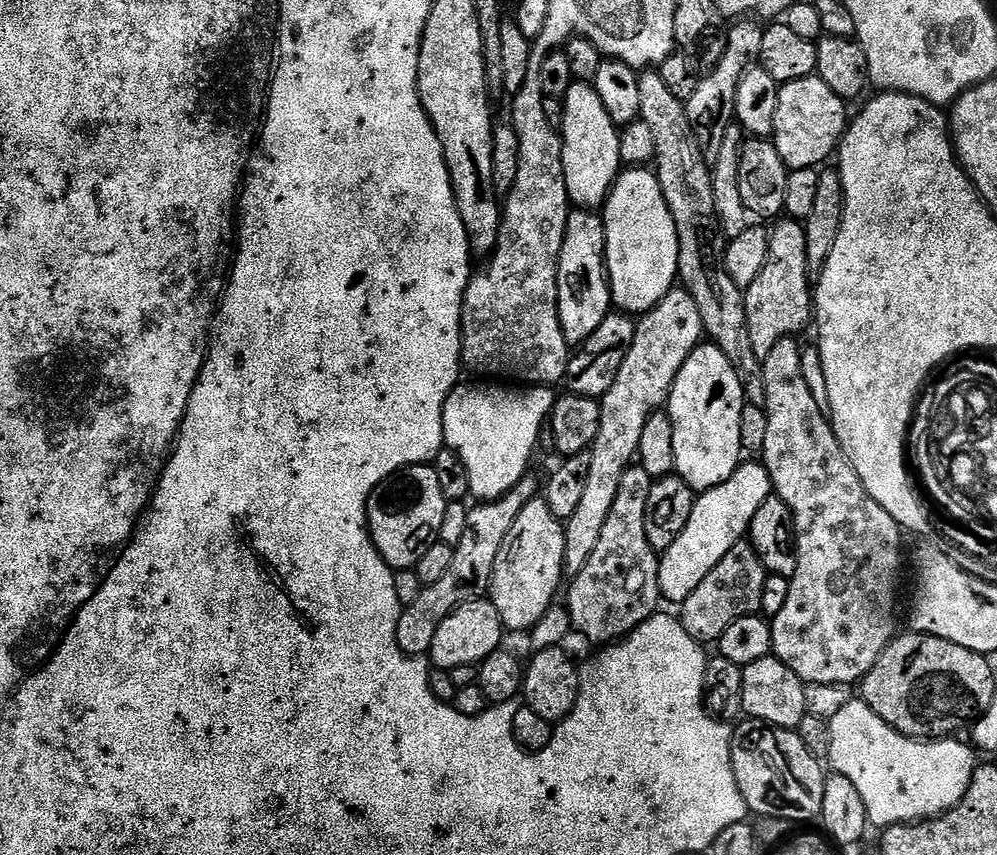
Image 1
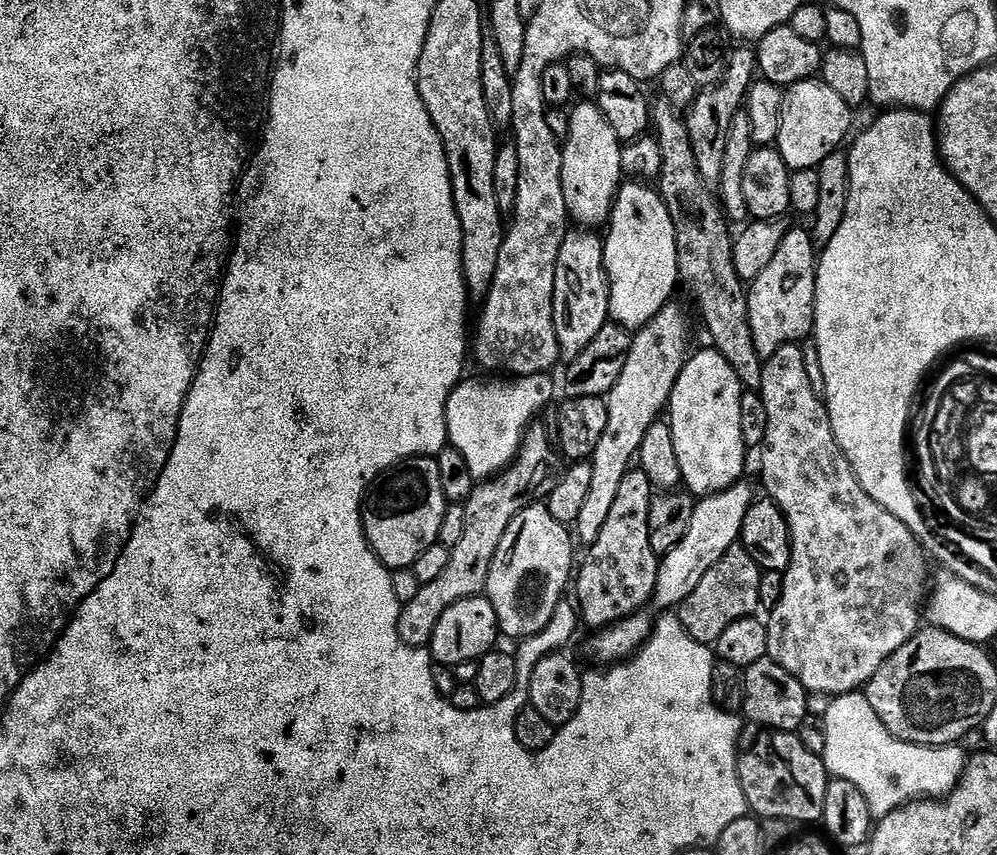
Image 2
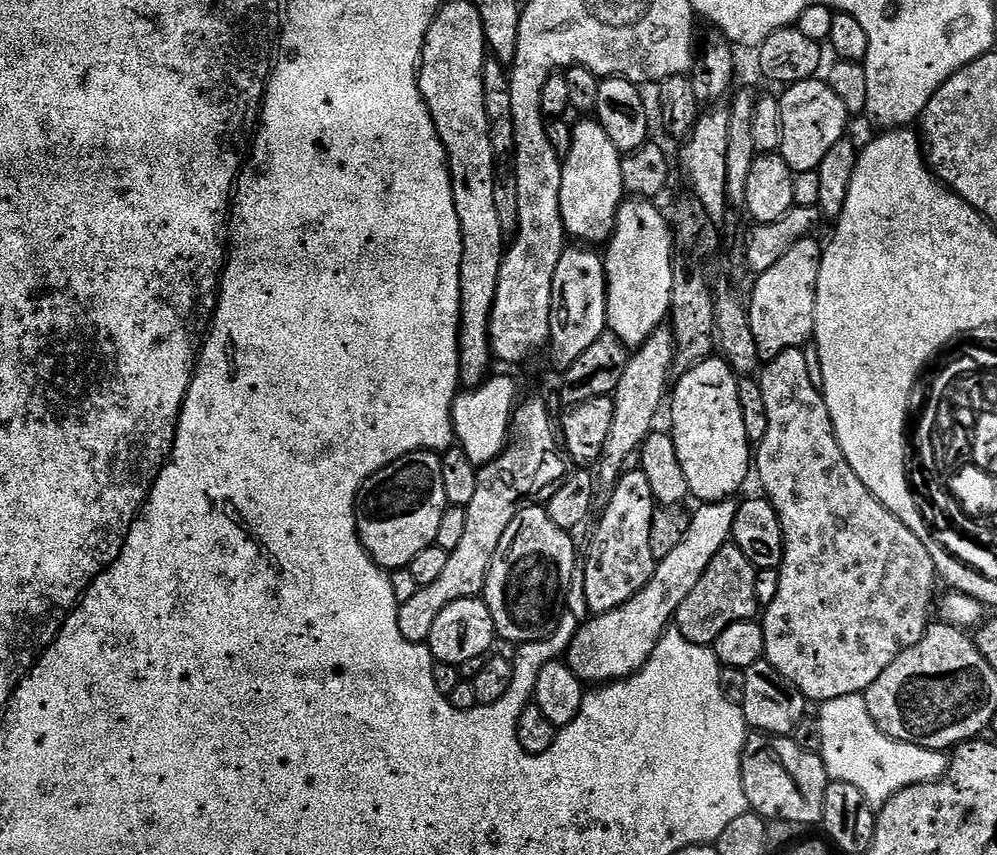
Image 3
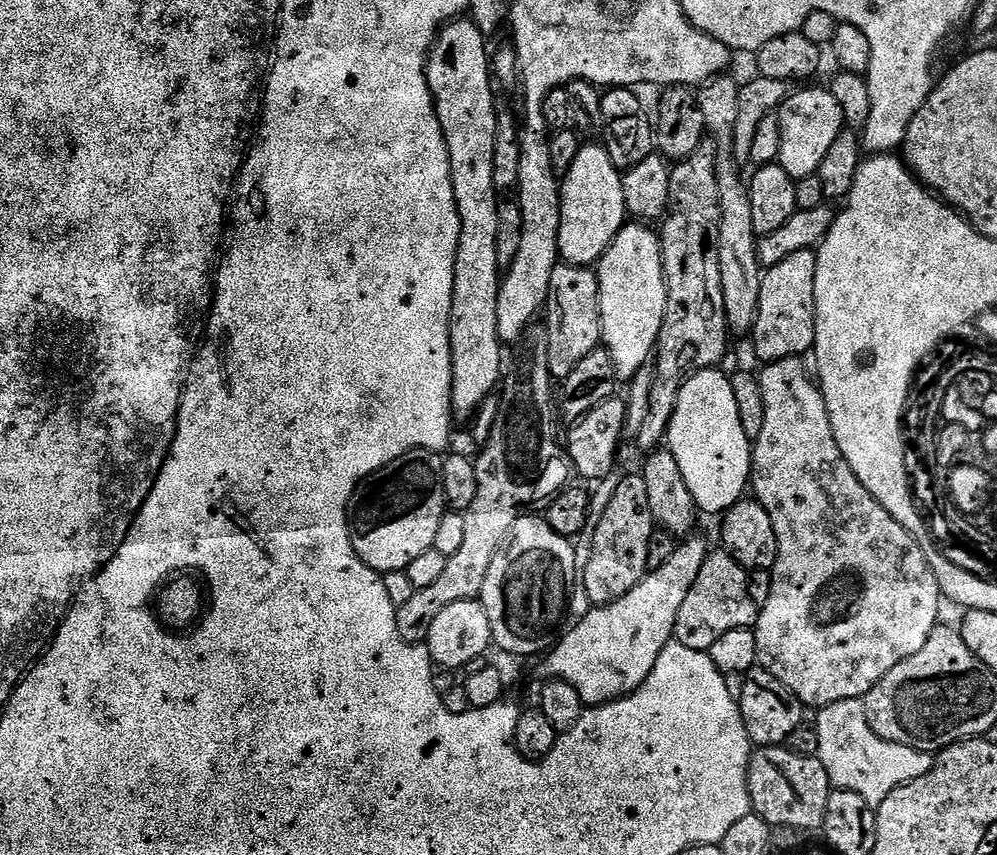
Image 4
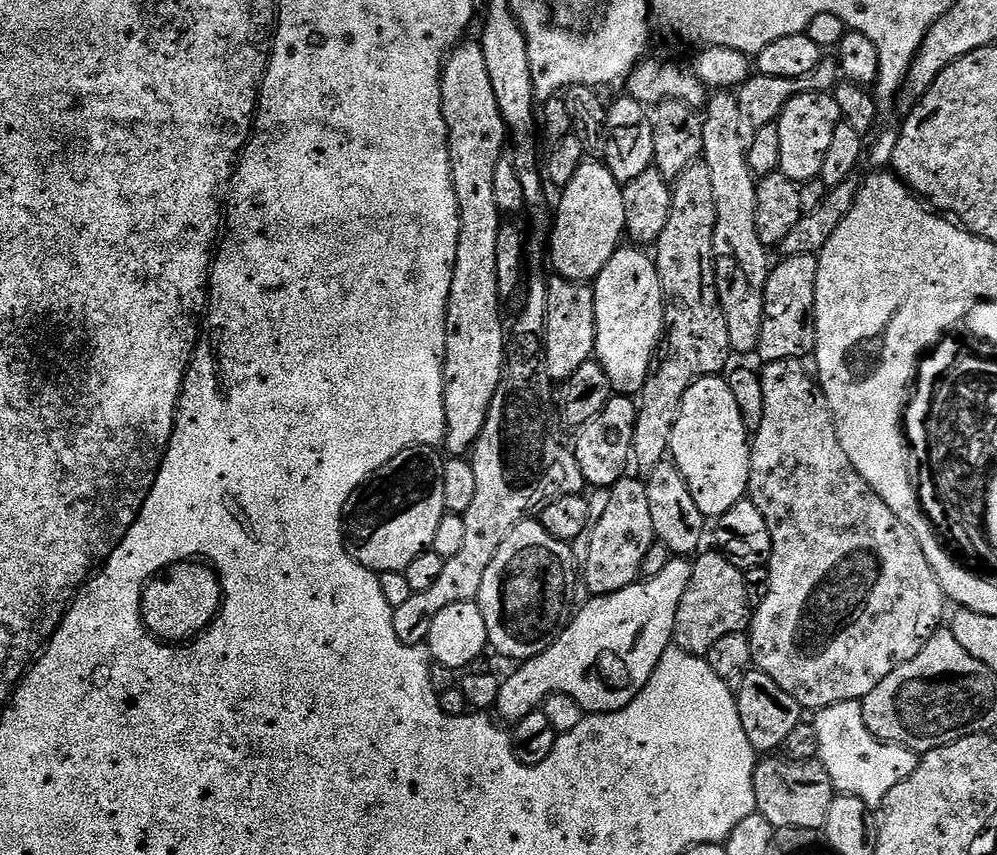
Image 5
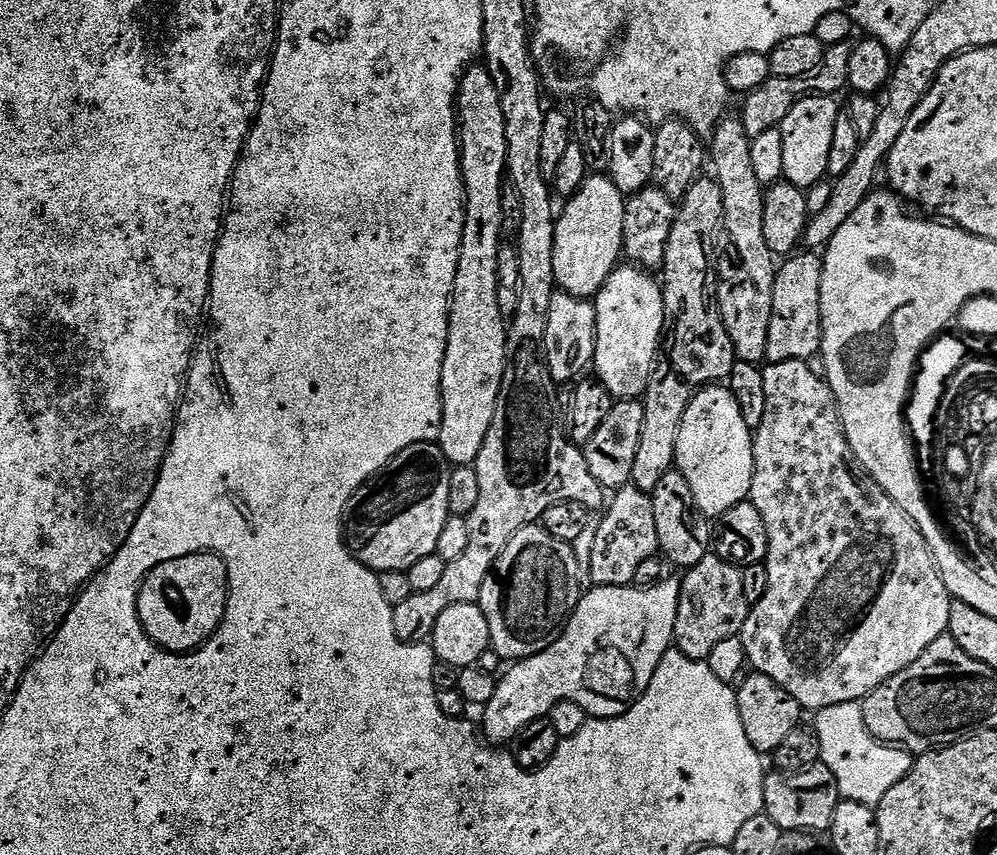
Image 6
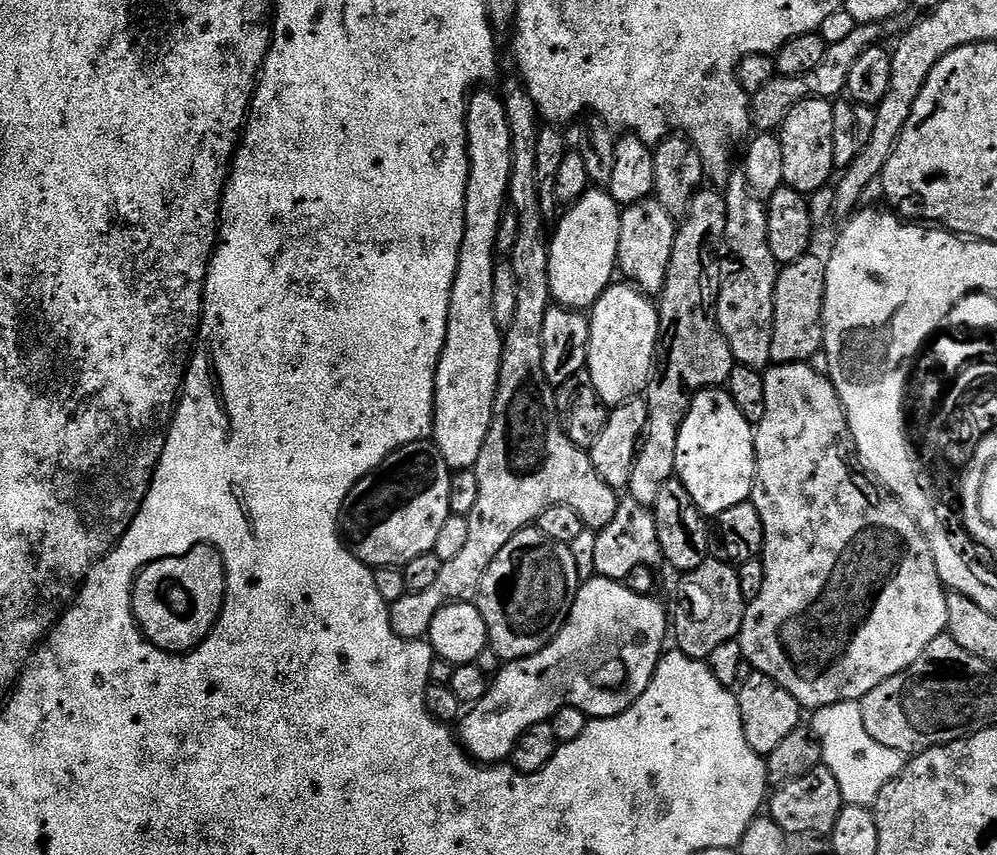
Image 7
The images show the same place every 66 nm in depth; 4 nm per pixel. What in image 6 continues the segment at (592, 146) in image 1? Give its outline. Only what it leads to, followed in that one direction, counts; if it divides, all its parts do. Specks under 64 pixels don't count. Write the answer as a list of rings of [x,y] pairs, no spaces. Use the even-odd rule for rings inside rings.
[[[592,174],[584,181],[573,196],[567,197],[568,204],[559,213],[556,221],[556,237],[554,238],[554,278],[556,287],[561,292],[569,292],[575,296],[595,298],[602,290],[606,278],[616,271],[622,260],[624,251],[624,202],[625,195],[614,186],[607,175]]]

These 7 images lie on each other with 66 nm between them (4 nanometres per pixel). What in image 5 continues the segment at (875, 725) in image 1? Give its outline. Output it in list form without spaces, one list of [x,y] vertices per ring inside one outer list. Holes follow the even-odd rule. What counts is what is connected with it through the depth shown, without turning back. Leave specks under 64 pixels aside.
[[[859,700],[838,702],[829,708],[821,708],[817,714],[818,762],[830,774],[830,782],[837,793],[862,798],[869,808],[879,809],[880,803],[910,774],[918,763],[917,753],[901,744],[887,744],[878,739],[864,721],[864,705]]]

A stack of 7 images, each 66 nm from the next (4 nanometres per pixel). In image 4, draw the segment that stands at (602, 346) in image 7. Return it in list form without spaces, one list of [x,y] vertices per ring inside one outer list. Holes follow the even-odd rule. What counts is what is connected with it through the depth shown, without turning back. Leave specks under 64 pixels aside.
[[[644,222],[625,223],[624,229],[616,235],[616,241],[606,250],[595,269],[600,283],[600,334],[603,347],[614,358],[617,377],[630,382],[653,359],[660,342],[660,331],[666,314],[666,282],[664,281],[664,259],[660,253],[660,238],[651,232]]]

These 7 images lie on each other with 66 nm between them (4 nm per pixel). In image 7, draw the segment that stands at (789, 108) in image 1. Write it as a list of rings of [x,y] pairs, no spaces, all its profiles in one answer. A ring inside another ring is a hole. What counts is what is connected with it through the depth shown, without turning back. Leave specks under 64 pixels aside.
[[[819,98],[803,100],[794,106],[794,110],[790,110],[790,114],[780,125],[778,135],[782,146],[782,174],[787,187],[805,194],[829,187],[834,176],[834,110],[832,105],[832,100]]]

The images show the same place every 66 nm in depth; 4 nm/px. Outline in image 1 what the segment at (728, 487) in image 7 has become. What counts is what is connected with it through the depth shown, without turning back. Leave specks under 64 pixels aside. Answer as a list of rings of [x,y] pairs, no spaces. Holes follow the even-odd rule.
[[[711,342],[701,343],[686,358],[672,391],[668,393],[666,411],[674,426],[674,462],[675,475],[682,477],[692,491],[699,494],[709,492],[714,486],[722,486],[736,473],[742,463],[742,410],[745,406],[744,391],[738,382],[738,374],[734,374],[734,366]]]

